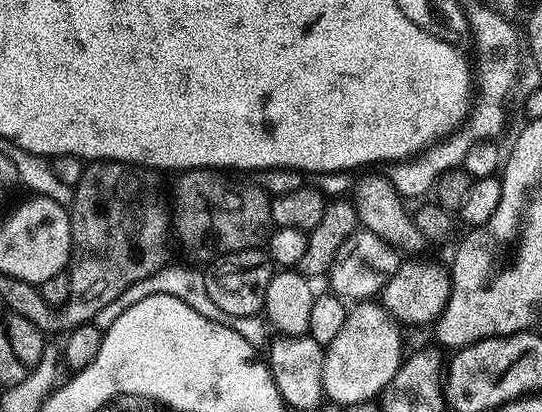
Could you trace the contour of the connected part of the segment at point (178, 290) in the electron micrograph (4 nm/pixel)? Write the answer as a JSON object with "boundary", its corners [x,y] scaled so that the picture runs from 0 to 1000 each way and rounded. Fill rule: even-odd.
{"boundary":[[[321,643],[297,650],[290,663],[268,672],[268,682],[253,682],[245,692],[238,692],[238,701],[231,701],[231,711],[223,711],[223,721],[216,721],[216,731],[201,731],[201,740],[194,740],[194,750],[186,750],[186,760],[179,760],[172,782],[188,799],[201,796],[208,789],[208,779],[216,779],[216,769],[223,769],[223,760],[231,760],[231,750],[238,750],[238,740],[253,740],[253,731],[268,731],[268,721],[284,716],[310,716],[341,731],[341,740],[349,740],[349,750],[363,750],[363,760],[371,760],[371,769],[386,769],[393,779],[411,784],[423,799],[445,808],[445,818],[452,818],[452,828],[459,828],[463,840],[472,847],[483,845],[494,830],[496,794],[478,765],[430,769],[430,760],[415,760],[415,750],[400,750],[400,740],[393,740],[393,721],[386,721],[386,711],[378,701],[376,660],[373,655],[351,658],[345,648],[321,648]]]}

